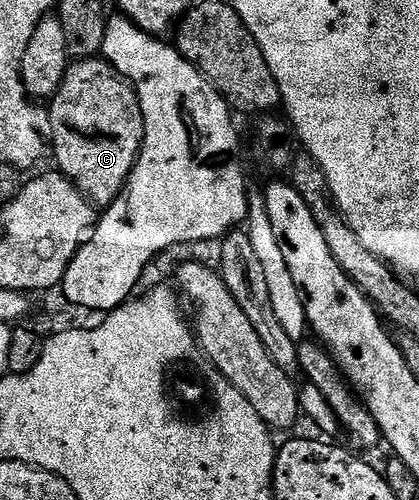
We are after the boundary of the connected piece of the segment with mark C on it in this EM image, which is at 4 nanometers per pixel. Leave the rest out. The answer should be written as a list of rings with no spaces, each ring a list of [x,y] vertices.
[[[104,58],[90,59],[74,59],[68,69],[63,74],[63,80],[59,86],[57,93],[48,101],[47,111],[49,114],[49,130],[48,135],[51,137],[51,156],[57,159],[56,167],[61,173],[69,179],[80,192],[89,199],[94,209],[104,210],[111,206],[111,202],[115,202],[115,198],[119,198],[119,194],[125,189],[125,184],[129,180],[131,170],[137,161],[137,155],[141,152],[141,143],[145,137],[145,123],[143,122],[143,110],[139,106],[139,98],[137,91],[129,84],[129,82],[120,76],[118,72],[104,60]]]

